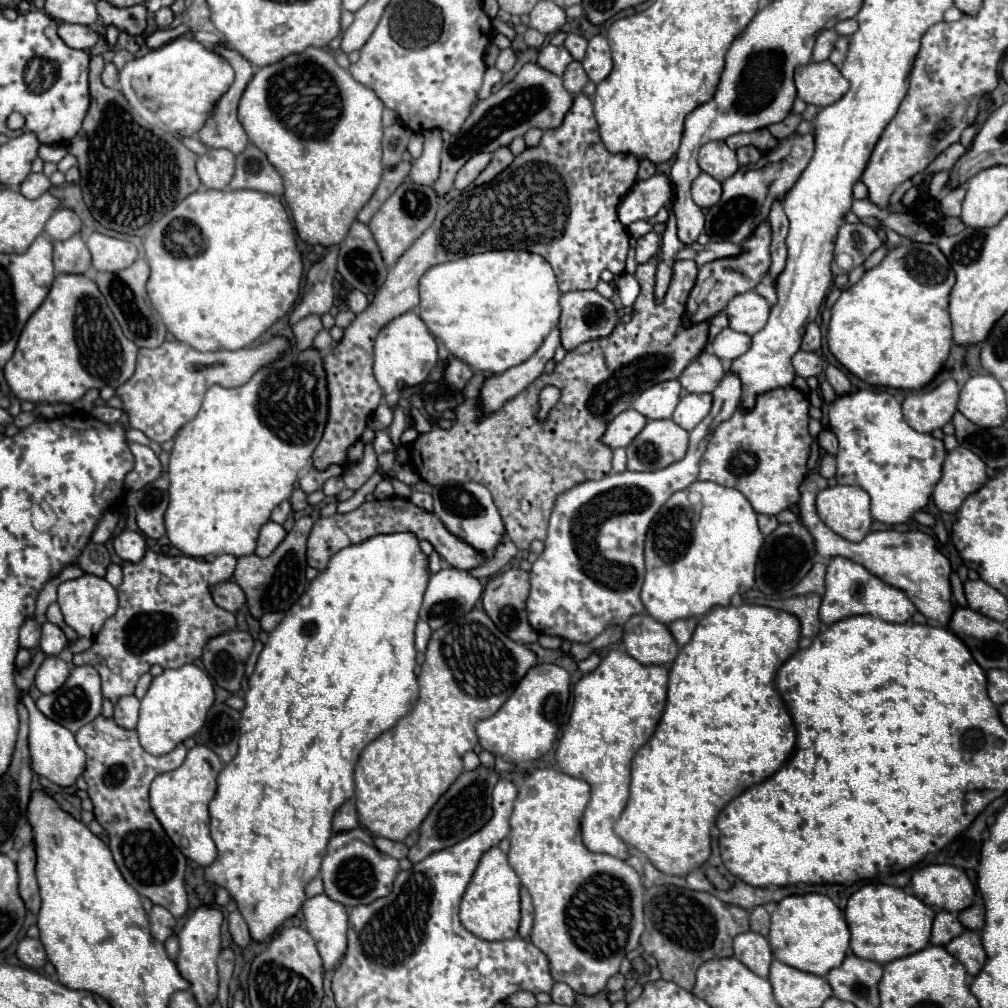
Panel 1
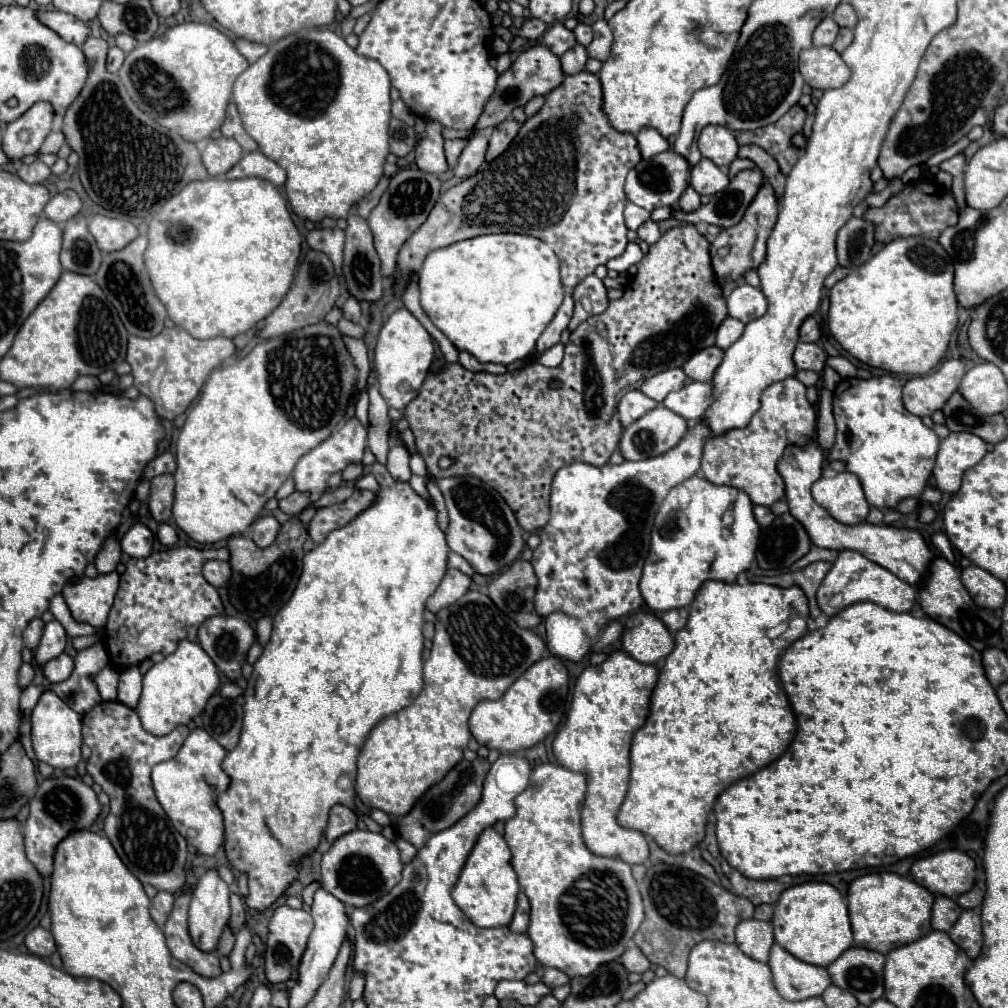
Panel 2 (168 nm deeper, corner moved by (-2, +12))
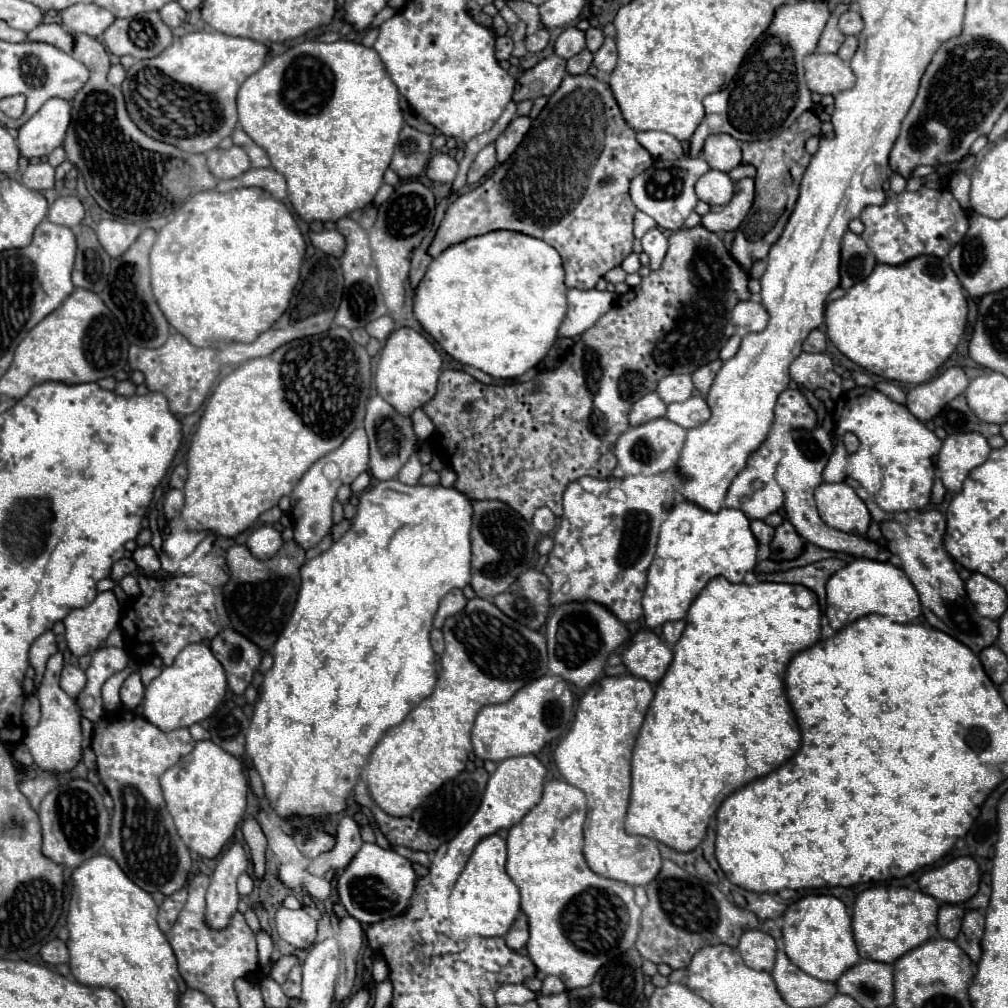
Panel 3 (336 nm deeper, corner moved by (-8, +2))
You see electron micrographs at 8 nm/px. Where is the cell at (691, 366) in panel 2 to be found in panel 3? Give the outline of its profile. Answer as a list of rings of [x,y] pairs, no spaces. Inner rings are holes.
[[[717,358],[717,360],[713,360],[713,362],[701,366],[699,370],[695,370],[695,372],[691,374],[695,388],[697,388],[703,396],[707,396],[707,392],[709,392],[709,388],[711,388],[711,384],[713,384],[713,380],[715,380],[715,376],[717,376],[717,372],[719,372],[721,366],[723,366],[723,362]]]

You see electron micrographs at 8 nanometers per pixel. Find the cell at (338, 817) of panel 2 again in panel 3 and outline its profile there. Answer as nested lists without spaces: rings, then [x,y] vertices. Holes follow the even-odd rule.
[[[343,816],[337,824],[337,832],[335,832],[335,846],[321,854],[319,858],[313,860],[311,868],[317,876],[323,876],[327,870],[343,870],[351,858],[357,854],[357,850],[361,848],[363,840],[359,836],[359,826],[351,816]]]

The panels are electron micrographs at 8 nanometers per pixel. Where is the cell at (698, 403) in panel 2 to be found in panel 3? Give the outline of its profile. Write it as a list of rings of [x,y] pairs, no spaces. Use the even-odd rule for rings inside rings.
[[[691,396],[685,402],[669,404],[667,406],[667,418],[683,428],[695,428],[701,426],[711,418],[711,408],[703,396]]]

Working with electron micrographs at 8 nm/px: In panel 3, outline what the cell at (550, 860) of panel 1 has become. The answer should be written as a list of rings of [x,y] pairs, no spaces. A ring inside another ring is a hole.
[[[551,780],[543,796],[507,836],[507,874],[521,890],[521,910],[529,918],[527,952],[533,964],[543,972],[557,976],[569,990],[589,986],[597,970],[611,958],[625,954],[639,938],[641,908],[635,904],[633,886],[595,874],[583,856],[583,822],[587,816],[585,794],[565,780]]]

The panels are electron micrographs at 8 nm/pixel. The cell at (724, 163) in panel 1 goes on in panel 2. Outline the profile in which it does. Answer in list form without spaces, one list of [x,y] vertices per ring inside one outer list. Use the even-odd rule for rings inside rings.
[[[705,126],[699,136],[699,150],[703,158],[713,160],[717,166],[729,166],[737,158],[737,142],[725,126]]]

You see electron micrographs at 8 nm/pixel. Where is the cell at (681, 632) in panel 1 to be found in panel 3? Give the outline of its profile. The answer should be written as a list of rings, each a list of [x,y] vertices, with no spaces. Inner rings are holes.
[[[677,620],[677,622],[667,622],[667,624],[663,624],[663,638],[665,638],[665,642],[667,642],[671,648],[673,648],[673,646],[677,644],[677,640],[681,638],[685,626],[687,626],[685,620]]]

